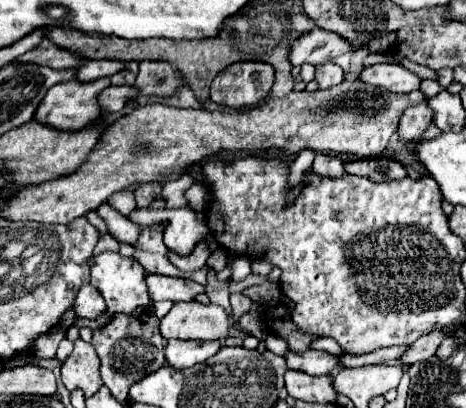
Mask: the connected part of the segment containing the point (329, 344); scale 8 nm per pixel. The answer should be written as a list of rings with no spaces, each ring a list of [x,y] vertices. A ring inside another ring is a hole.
[[[318,338],[311,343],[310,349],[324,350],[330,354],[343,354],[343,350],[332,338]]]

